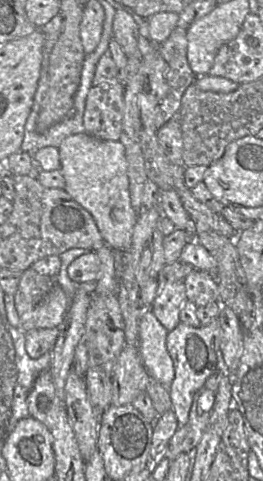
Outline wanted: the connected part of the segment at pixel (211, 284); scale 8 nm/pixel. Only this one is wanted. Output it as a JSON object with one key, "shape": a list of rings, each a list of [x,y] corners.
{"shape":[[[194,270],[183,280],[187,300],[197,307],[206,306],[213,302],[220,302],[217,281],[208,273]]]}

